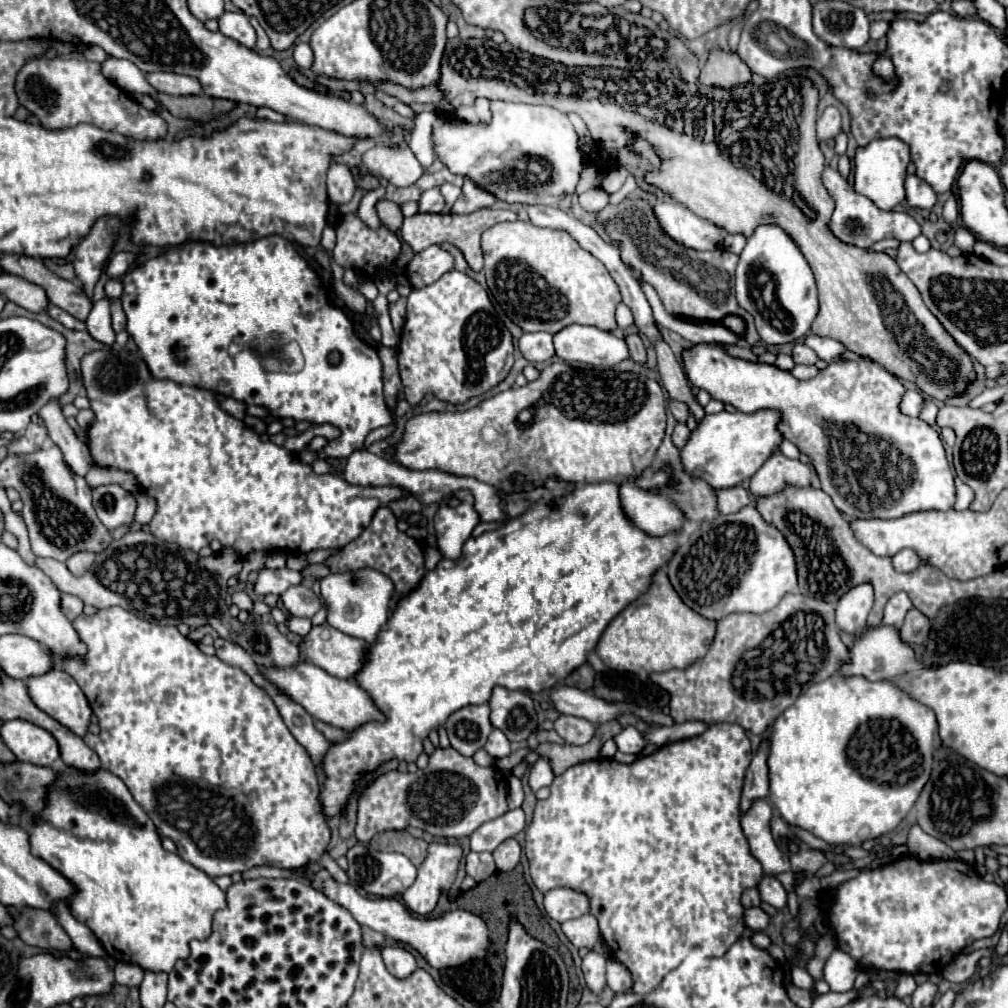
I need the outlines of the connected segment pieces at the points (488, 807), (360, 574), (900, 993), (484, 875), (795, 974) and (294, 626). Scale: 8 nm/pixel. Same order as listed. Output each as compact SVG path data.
M440 749L430 755L426 769L416 773L390 771L372 781L358 801L356 837L368 843L374 833L420 827L436 837L468 837L482 823L506 813L508 785L496 767L480 767L456 749Z
M356 569L344 573L330 573L320 579L320 595L326 601L328 617L326 621L338 631L362 639L366 643L374 643L378 639L380 623L388 619L388 607L394 595L394 583L390 577L376 569Z
M900 975L900 977L898 977L896 991L894 991L894 997L904 999L904 997L912 995L916 987L918 987L918 985L916 985L916 981L914 981L914 975Z
M470 853L466 857L466 873L476 881L488 879L494 871L496 871L496 863L492 859L492 853Z
M796 965L796 967L792 969L792 983L794 983L796 987L800 987L800 989L812 989L812 987L814 987L812 975L810 975L804 967L800 967L800 965Z
M294 615L286 617L286 625L288 625L290 631L294 631L298 635L306 635L310 631L310 627L312 627L310 619L306 619L306 617L294 617Z

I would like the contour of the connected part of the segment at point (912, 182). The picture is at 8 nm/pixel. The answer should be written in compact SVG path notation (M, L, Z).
M916 175L906 177L904 191L906 191L906 203L914 209L932 209L932 205L936 203L936 193L930 189L926 181L922 181Z

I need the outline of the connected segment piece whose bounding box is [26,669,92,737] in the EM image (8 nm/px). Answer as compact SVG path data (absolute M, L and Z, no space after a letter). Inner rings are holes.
M50 669L44 675L36 675L36 677L28 677L26 679L26 687L30 693L30 699L34 701L34 705L38 705L38 709L42 709L44 713L48 713L50 717L54 717L56 721L60 721L62 725L66 725L72 733L78 733L80 737L84 737L86 729L88 729L88 721L92 715L92 709L82 693L82 689L78 687L78 683L62 669Z

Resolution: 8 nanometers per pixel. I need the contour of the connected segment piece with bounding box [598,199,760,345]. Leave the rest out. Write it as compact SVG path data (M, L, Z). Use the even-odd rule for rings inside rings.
M626 199L620 205L608 205L602 213L598 213L598 219L606 227L612 241L622 241L622 261L642 273L644 281L656 289L664 309L670 315L688 317L694 321L722 321L726 315L738 315L750 331L750 345L758 343L760 337L754 327L754 319L750 313L740 309L734 297L734 253L726 249L694 251L670 241L670 237L658 229L658 221L654 221L654 213L650 213L650 203L644 199Z

